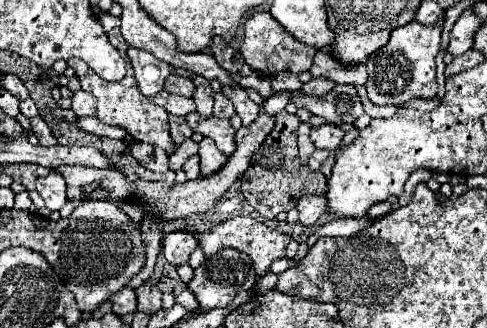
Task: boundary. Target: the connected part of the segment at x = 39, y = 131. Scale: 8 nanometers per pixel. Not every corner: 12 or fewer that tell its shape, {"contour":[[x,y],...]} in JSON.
{"contour":[[41,116],[31,118],[31,126],[41,146],[55,146],[55,136]]}

